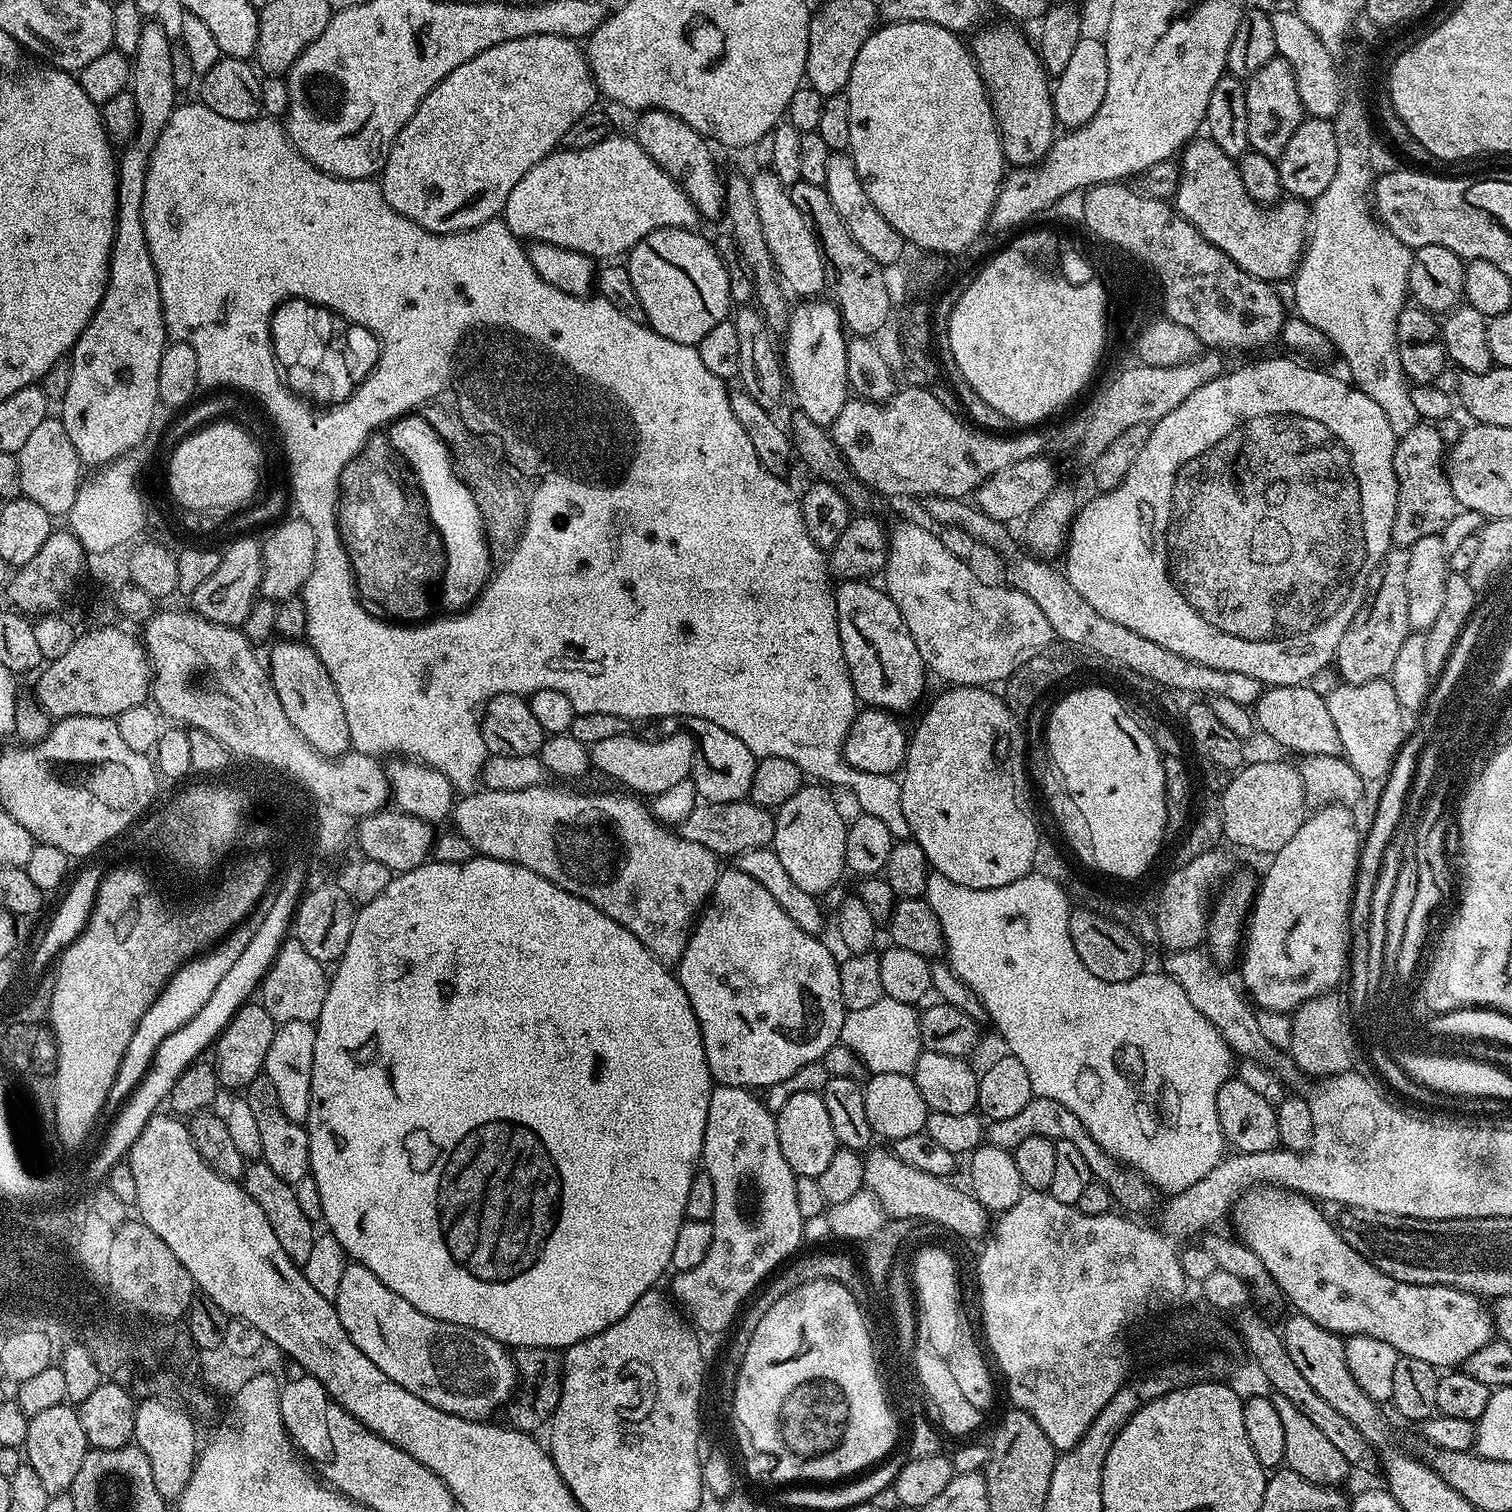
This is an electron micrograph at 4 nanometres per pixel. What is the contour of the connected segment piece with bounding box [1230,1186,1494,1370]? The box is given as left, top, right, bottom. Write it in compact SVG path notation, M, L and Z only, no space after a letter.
M1261 1186L1249 1189L1243 1193L1232 1204L1230 1209L1230 1220L1236 1223L1235 1235L1241 1244L1249 1248L1262 1260L1262 1266L1266 1266L1266 1270L1270 1274L1273 1284L1277 1289L1293 1304L1295 1311L1299 1315L1310 1318L1310 1322L1316 1322L1318 1326L1322 1326L1326 1330L1336 1333L1341 1338L1350 1336L1369 1336L1370 1338L1378 1338L1381 1342L1390 1342L1390 1346L1394 1346L1394 1350L1402 1356L1410 1358L1422 1358L1422 1362L1430 1362L1437 1370L1452 1370L1457 1366L1463 1365L1465 1360L1470 1358L1470 1354L1474 1354L1474 1350L1482 1350L1482 1346L1486 1346L1494 1336L1494 1321L1483 1308L1481 1297L1472 1296L1468 1292L1460 1292L1456 1288L1450 1286L1438 1286L1437 1284L1407 1284L1406 1282L1398 1282L1394 1278L1390 1278L1386 1274L1382 1274L1382 1270L1378 1270L1370 1262L1366 1262L1366 1258L1362 1258L1362 1254L1358 1254L1339 1234L1336 1233L1335 1223L1331 1219L1328 1220L1316 1208L1309 1197L1300 1195L1299 1192L1292 1192L1282 1187Z

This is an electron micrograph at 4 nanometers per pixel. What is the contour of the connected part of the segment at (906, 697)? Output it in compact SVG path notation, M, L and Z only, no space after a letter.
M868 580L837 583L834 595L842 654L846 658L857 701L893 714L914 707L924 692L926 669L898 606L894 606L883 587L876 585L875 588Z

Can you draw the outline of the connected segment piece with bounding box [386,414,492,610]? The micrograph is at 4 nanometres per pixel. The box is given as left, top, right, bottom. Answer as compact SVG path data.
M409 414L400 416L387 425L386 435L393 452L410 469L415 483L424 496L424 502L428 505L428 517L432 520L432 525L436 528L436 533L442 538L444 543L444 578L440 581L438 589L439 603L444 603L452 610L464 610L476 603L480 598L480 593L484 591L492 571L492 558L488 555L488 538L484 535L484 519L478 510L478 502L474 502L472 492L464 483L454 461L452 453L444 445L444 439L426 422L426 418L419 414Z

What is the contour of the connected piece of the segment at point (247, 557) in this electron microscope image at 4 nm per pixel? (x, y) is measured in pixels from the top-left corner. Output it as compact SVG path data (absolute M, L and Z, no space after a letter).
M236 538L228 545L228 549L220 552L220 561L218 562L218 570L214 570L214 574L210 574L210 578L206 578L206 582L202 582L202 586L198 586L198 590L190 593L192 600L191 607L197 616L206 618L215 624L230 624L233 626L243 625L244 621L251 614L252 604L258 599L260 592L260 583L262 582L262 570L264 569L264 550L259 539L244 540L248 538Z

